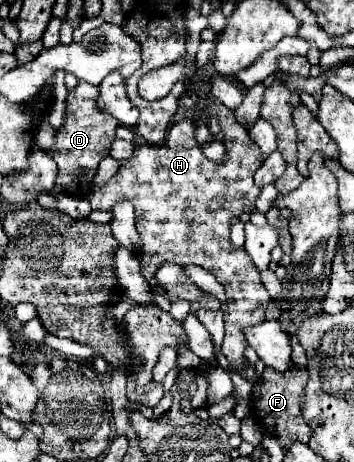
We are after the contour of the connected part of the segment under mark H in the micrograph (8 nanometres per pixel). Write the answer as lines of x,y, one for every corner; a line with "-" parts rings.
186,58
180,62
150,71
138,82
138,92
144,100
164,98
170,88
180,80
197,86
198,94
210,108
210,116
218,116
222,122
222,146
226,148
224,162
212,162
204,156
202,144
196,140
198,120
180,120
170,124
162,144
136,146
132,158
122,160
118,172
90,194
92,210
108,211
118,200
128,198
136,208
136,222
140,226
142,248
140,266
144,276
154,276
162,262
196,264
216,276
226,286
226,310
224,310
225,335
221,352
230,362
230,370
240,374
248,382
256,382
256,370
244,357
248,343
242,334
244,328
264,322
264,310
270,300
268,290
260,282
260,272
248,258
246,250
234,248
230,242
230,218
250,212
262,188
254,182
254,172
262,164
260,148
250,140
248,130
234,118
234,112
220,104
206,86
186,77

